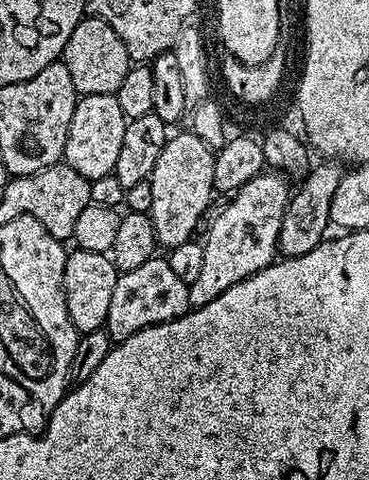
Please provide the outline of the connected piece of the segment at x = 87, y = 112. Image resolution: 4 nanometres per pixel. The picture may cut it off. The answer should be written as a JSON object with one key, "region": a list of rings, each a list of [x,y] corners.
{"region":[[[114,94],[81,97],[75,107],[75,115],[71,115],[63,154],[64,164],[79,171],[79,175],[83,175],[89,181],[111,173],[115,167],[115,159],[119,159],[119,146],[123,144],[126,124],[127,119]]]}

